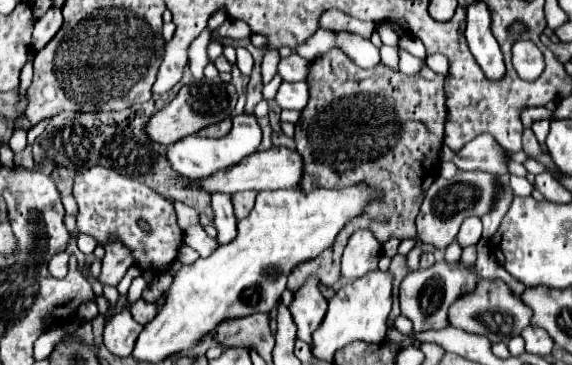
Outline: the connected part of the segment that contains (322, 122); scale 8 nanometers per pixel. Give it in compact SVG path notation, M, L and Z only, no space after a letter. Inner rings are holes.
M334 50L312 60L308 84L310 102L302 110L294 134L296 152L304 164L298 188L310 192L316 188L338 190L368 184L370 190L378 188L382 198L352 218L330 248L308 262L300 262L288 274L288 288L292 292L296 292L310 274L318 276L322 284L334 286L340 280L340 256L346 240L358 228L368 228L380 242L388 238L414 238L414 216L418 214L422 196L438 178L440 150L444 146L444 76L434 74L428 66L412 76L390 70L382 62L374 70L362 70L344 52ZM384 178L392 184L392 192L384 188Z

